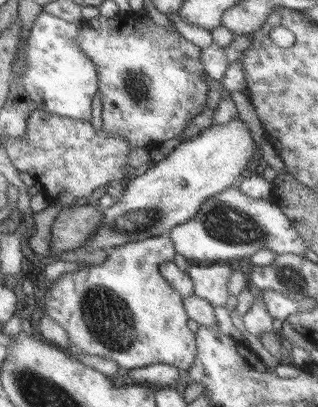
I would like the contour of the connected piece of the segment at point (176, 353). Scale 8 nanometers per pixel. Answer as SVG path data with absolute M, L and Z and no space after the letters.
M153 236L148 239L137 240L123 244L122 246L114 247L108 251L107 258L101 264L90 263L90 266L83 265L79 270L64 273L61 277L54 280L53 285L45 292L45 299L41 303L43 307L40 313L46 314L48 317L52 318L52 320L56 321L56 323L61 325L64 331L66 331L68 341L70 341L70 348L65 350L68 356L74 358L74 360L77 360L78 356L88 354L105 357L126 369L144 368L154 364L170 365L179 370L186 370L193 366L197 361L197 340L194 340L194 332L191 332L190 328L186 326L188 316L184 314L184 308L182 308L182 301L184 298L182 298L181 293L161 275L160 271L160 265L165 262L173 261L174 254L176 254L176 248L174 248L173 240L169 236Z

